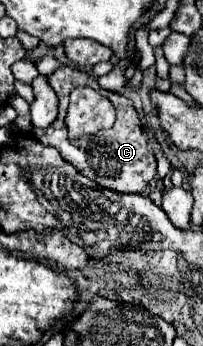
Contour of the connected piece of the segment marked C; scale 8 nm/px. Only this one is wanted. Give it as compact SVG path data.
M112 91L104 93L116 109L116 123L110 131L98 131L94 133L94 137L80 137L80 139L68 139L68 143L72 143L78 149L84 149L90 157L86 167L80 171L82 175L86 175L88 179L92 179L94 183L108 187L112 191L122 191L122 193L140 193L142 189L148 187L148 183L154 179L156 175L156 155L150 149L142 127L140 127L140 117L136 113L136 109L132 107L132 101L116 95Z

